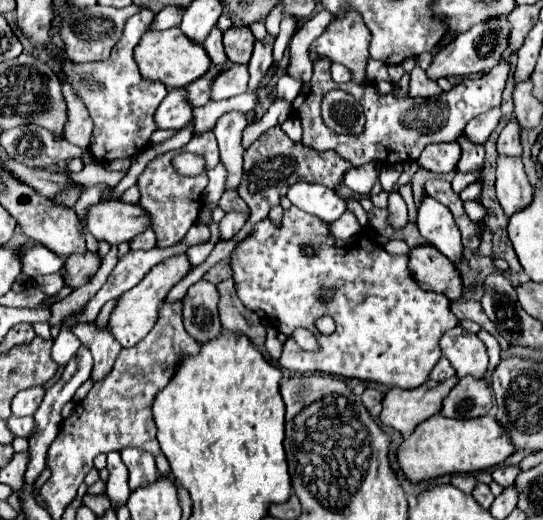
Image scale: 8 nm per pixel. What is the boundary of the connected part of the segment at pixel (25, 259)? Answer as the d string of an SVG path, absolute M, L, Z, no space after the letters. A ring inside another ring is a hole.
M41 244L25 248L21 254L21 262L23 262L23 274L27 274L29 278L41 274L55 274L63 270L63 260L49 248L43 248Z

